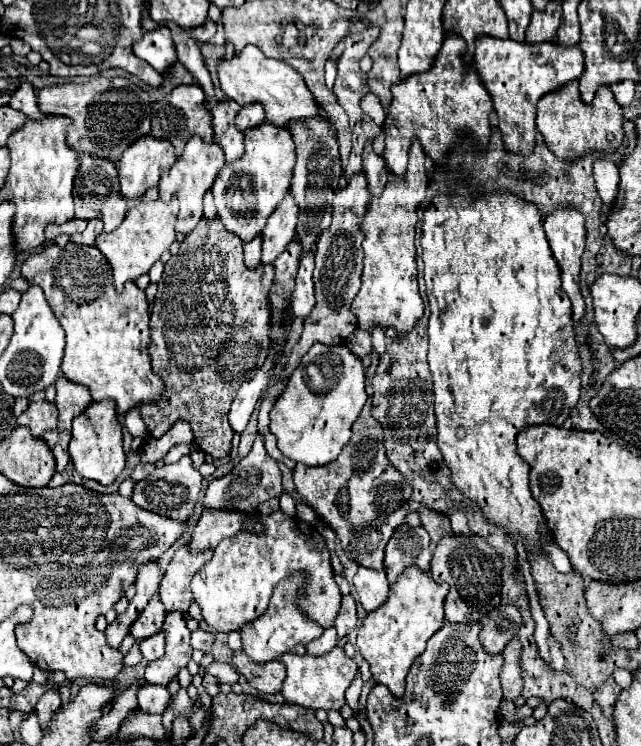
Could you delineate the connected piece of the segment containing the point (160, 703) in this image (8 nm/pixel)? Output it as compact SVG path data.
M141 686L137 690L137 700L139 708L147 714L163 714L167 704L169 704L169 690L165 686Z

